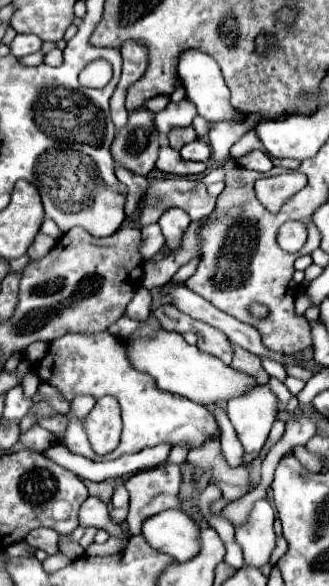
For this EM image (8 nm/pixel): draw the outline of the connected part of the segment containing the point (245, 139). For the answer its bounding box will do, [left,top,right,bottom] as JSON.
[230,130,264,156]

